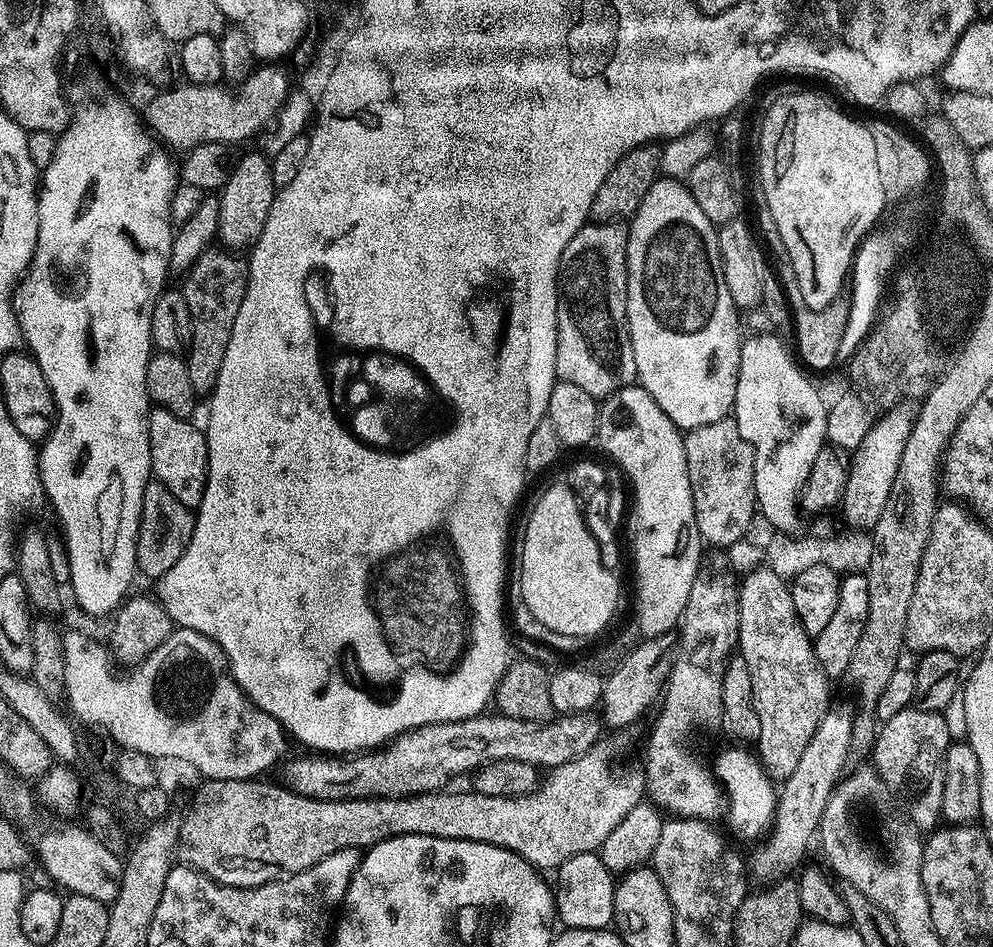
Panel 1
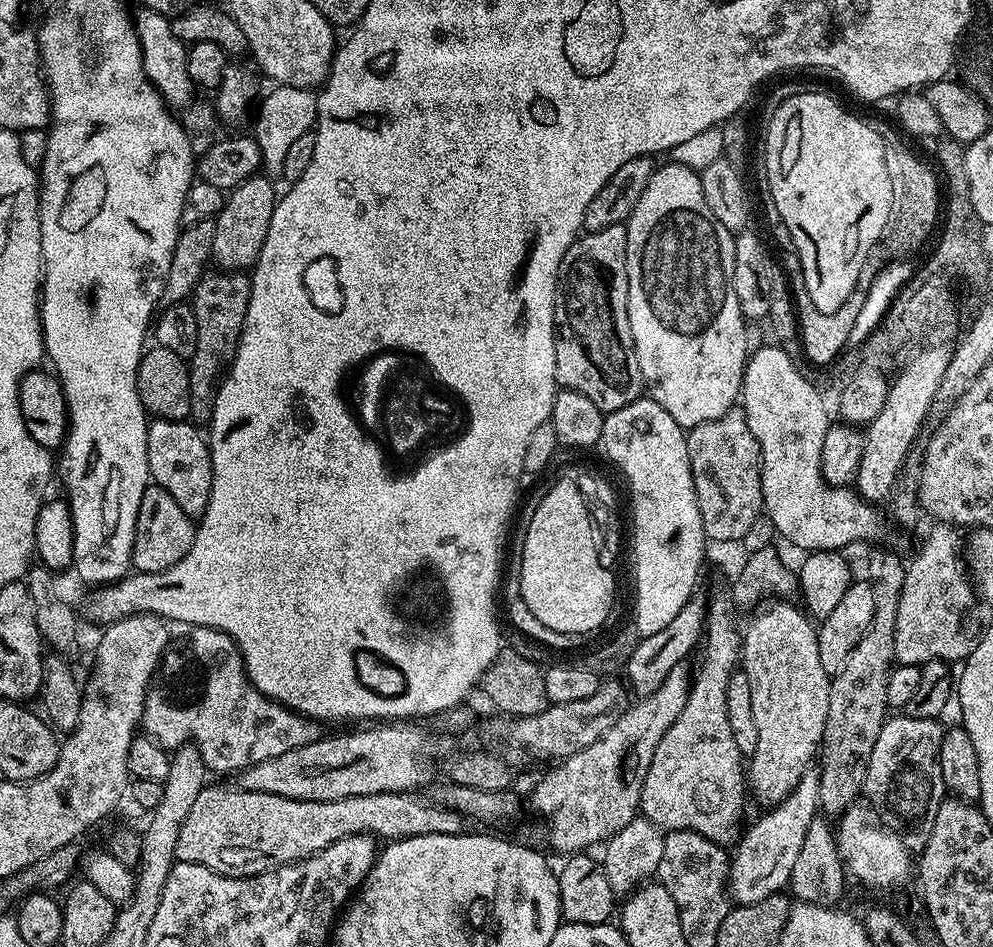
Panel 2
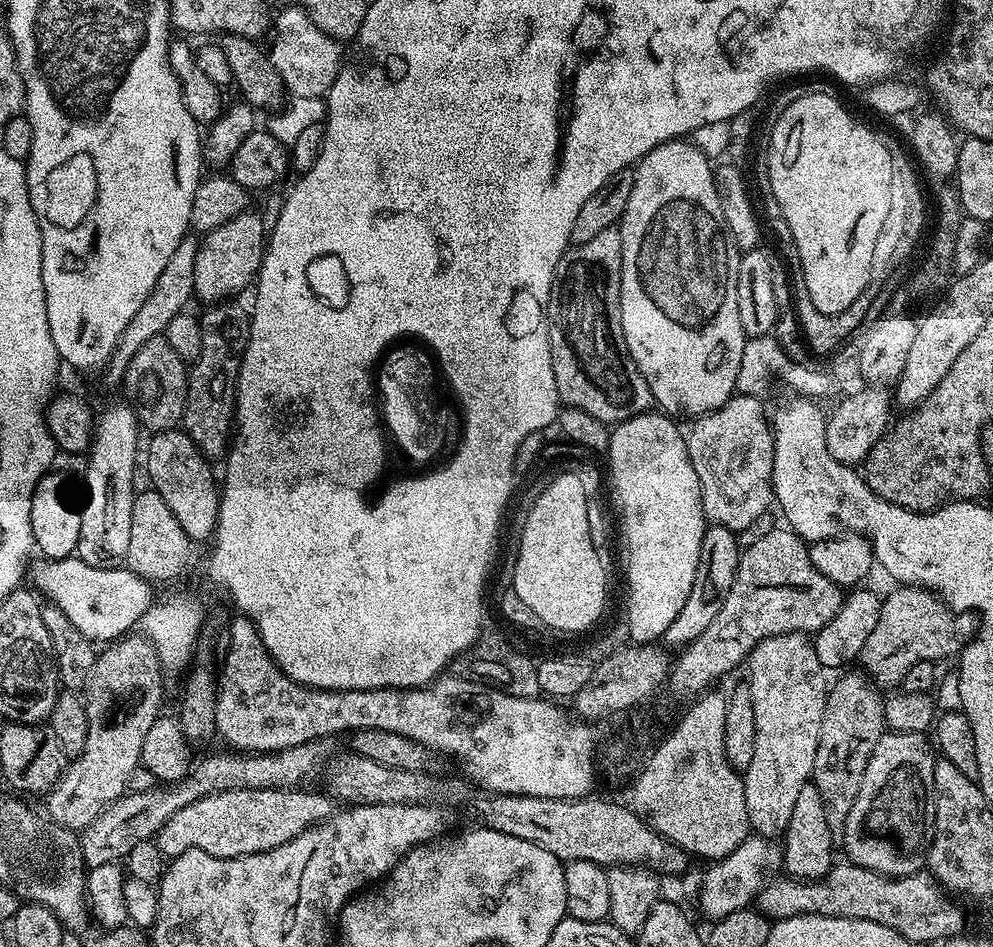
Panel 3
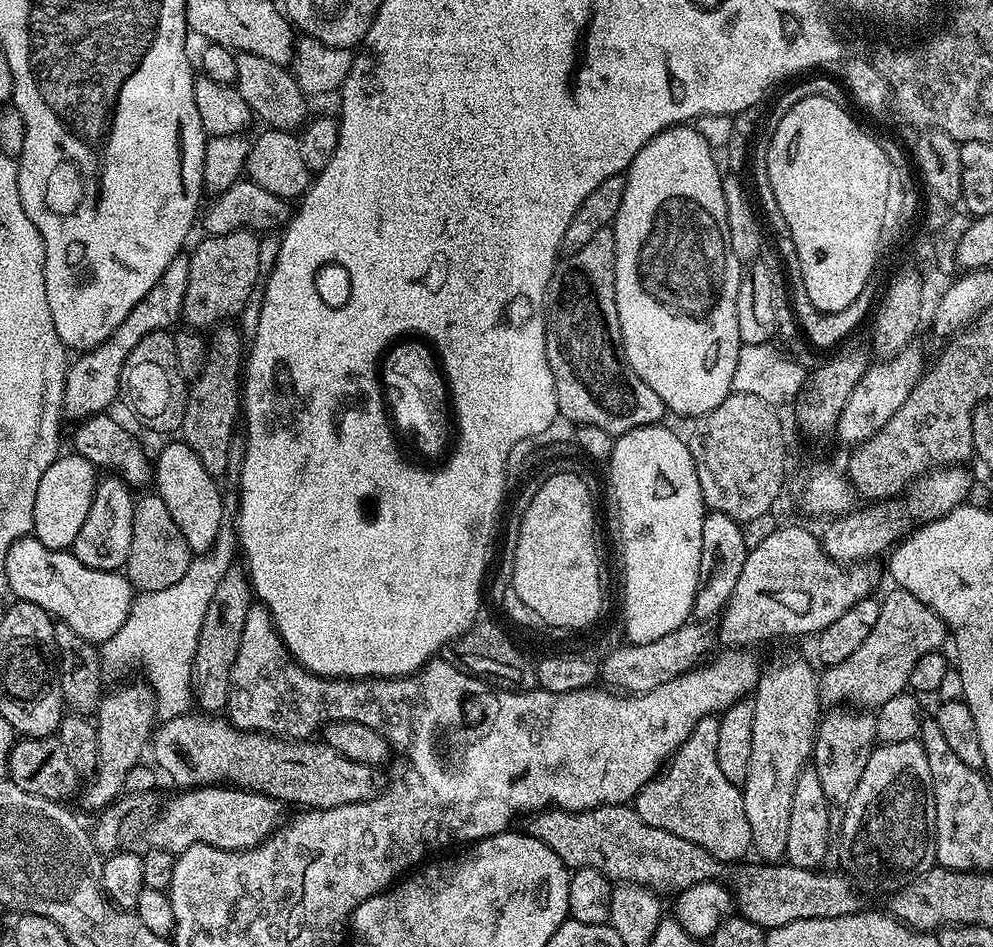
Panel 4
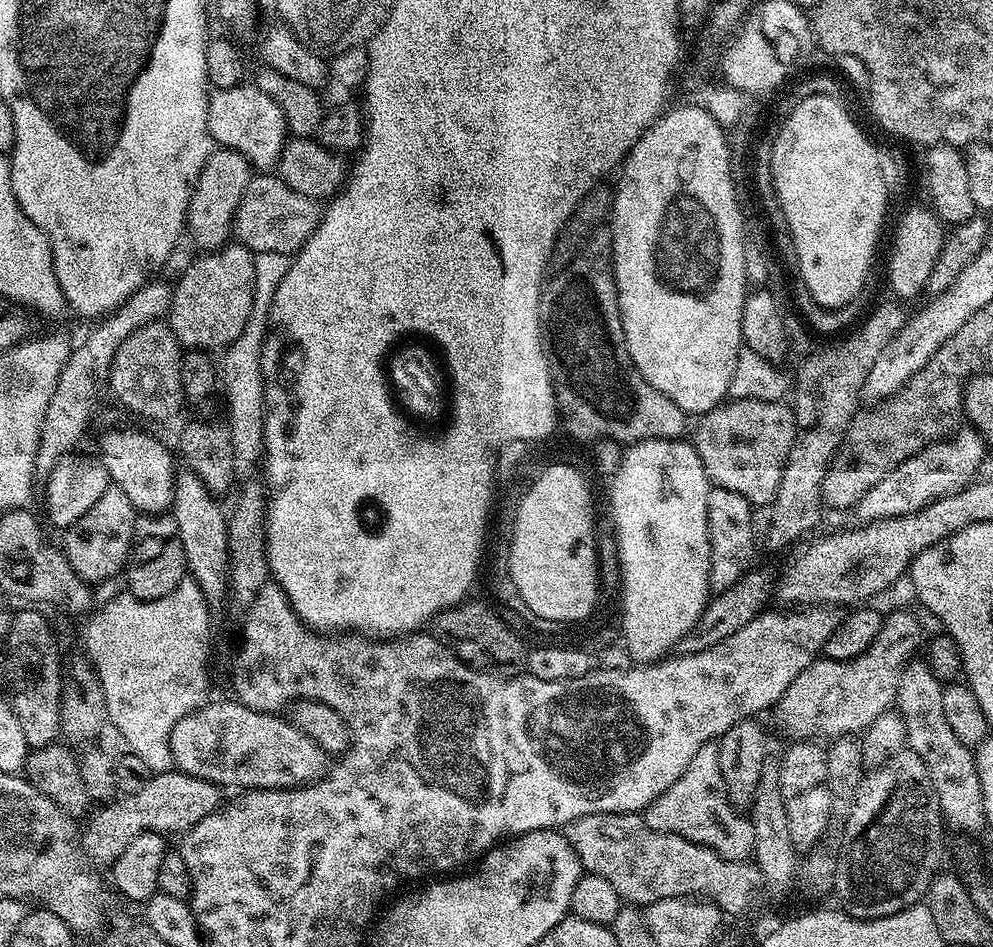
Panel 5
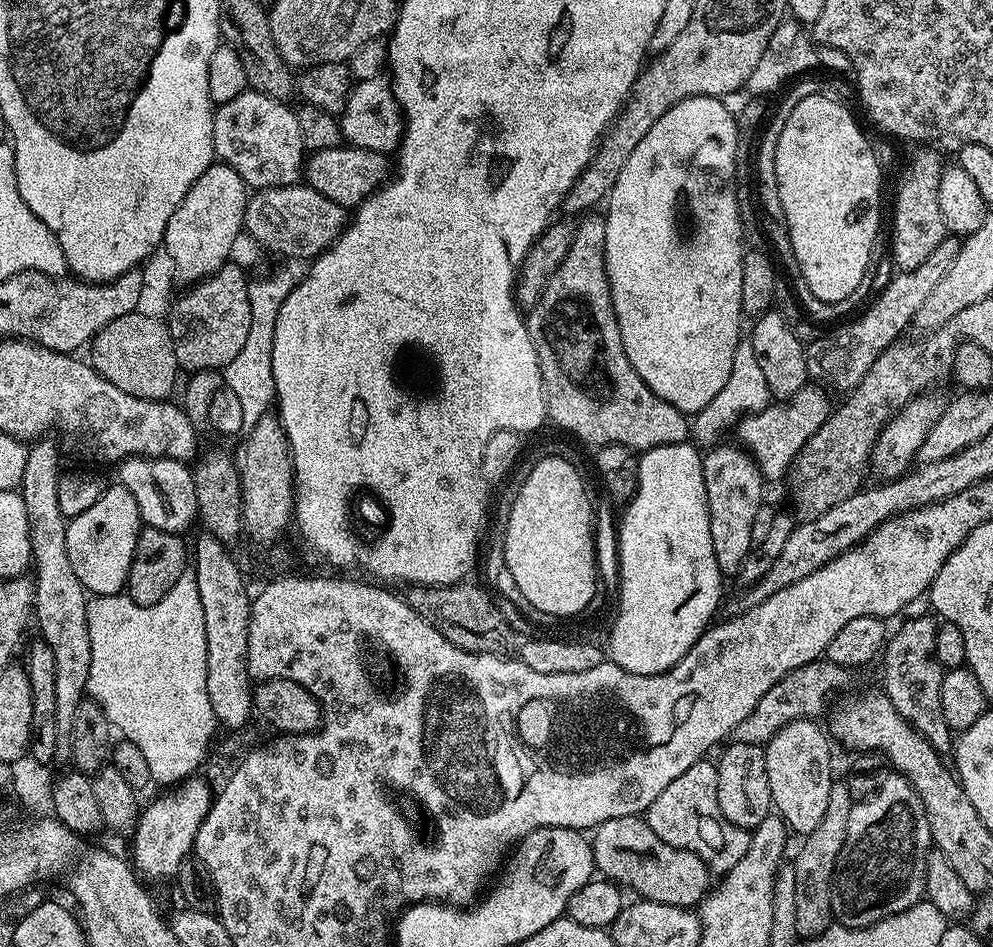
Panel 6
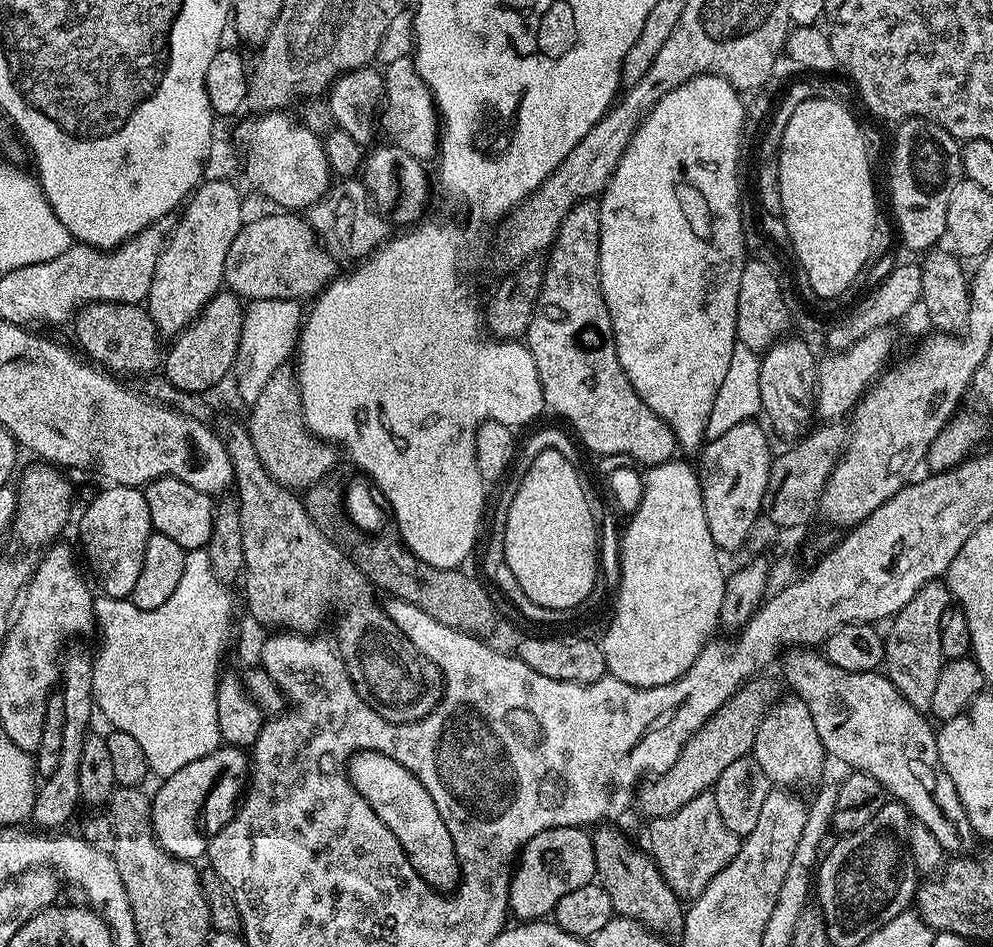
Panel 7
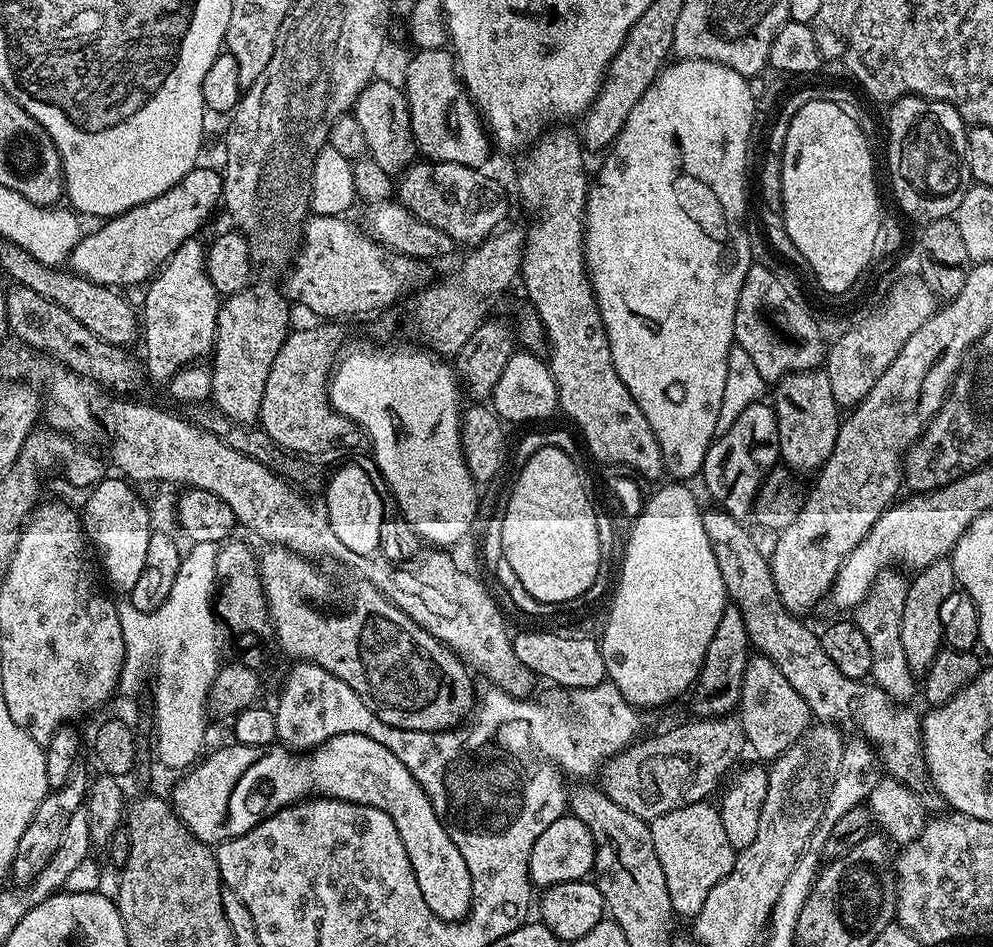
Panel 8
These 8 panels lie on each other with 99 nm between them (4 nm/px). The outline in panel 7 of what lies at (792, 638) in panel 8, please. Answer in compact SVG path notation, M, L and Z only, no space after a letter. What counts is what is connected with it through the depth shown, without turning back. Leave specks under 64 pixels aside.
M797 646L783 653L783 681L789 684L791 691L806 707L810 709L810 718L814 718L814 730L818 730L818 738L822 742L825 753L836 760L841 760L846 769L852 772L863 772L874 778L884 788L885 793L893 801L899 802L922 825L948 854L968 854L974 841L974 833L970 826L970 818L966 818L966 810L962 806L962 798L958 798L958 790L954 790L954 782L950 782L950 774L942 766L938 758L937 729L933 721L925 713L920 712L906 698L898 694L894 682L890 682L883 671L855 672L842 670L842 666L834 666L823 654L812 646Z

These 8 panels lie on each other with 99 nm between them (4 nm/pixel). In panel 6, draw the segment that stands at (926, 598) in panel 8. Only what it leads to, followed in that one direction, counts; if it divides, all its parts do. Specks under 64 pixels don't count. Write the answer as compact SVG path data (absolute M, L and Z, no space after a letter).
M931 615L916 616L908 620L896 633L887 637L882 653L884 660L884 685L882 691L894 702L894 710L906 718L906 722L939 754L951 753L954 748L954 733L942 718L940 691L945 669L941 668L934 654L934 638L937 621Z

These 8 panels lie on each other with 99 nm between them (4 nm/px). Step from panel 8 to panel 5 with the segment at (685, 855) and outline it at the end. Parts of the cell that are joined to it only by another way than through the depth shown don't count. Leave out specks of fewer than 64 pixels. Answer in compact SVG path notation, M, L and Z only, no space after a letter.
M709 742L690 758L690 766L682 770L678 782L670 786L653 804L648 805L642 813L648 827L659 832L673 832L682 838L686 838L695 844L706 846L714 850L724 860L748 860L753 855L754 826L751 819L743 811L728 801L726 794L726 782L722 778L722 766L720 765L720 749L715 743Z

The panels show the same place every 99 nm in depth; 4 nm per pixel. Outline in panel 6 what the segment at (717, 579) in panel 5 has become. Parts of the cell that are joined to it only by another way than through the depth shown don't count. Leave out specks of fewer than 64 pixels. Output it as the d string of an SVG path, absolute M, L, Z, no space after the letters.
M716 446L705 451L702 456L710 514L710 538L714 542L714 558L718 562L721 573L736 574L739 573L742 562L746 562L746 558L753 550L751 530L754 514L757 513L760 504L765 503L766 481L760 475L760 467L743 447L720 447Z

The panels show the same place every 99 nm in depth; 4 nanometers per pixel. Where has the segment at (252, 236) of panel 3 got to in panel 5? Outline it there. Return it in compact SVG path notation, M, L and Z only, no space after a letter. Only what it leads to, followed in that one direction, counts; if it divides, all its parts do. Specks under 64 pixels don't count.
M229 242L222 248L214 248L200 254L181 274L180 281L172 288L172 302L166 313L166 323L181 346L188 350L211 353L212 348L224 350L242 334L254 296L254 260L251 248L246 248L239 242Z

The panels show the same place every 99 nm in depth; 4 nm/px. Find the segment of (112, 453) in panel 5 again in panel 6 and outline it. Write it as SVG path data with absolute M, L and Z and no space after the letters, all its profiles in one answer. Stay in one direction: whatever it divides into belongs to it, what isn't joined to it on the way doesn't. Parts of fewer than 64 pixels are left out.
M127 456L118 465L120 471L119 487L130 490L134 502L138 506L141 521L154 530L166 530L184 534L184 531L196 524L198 520L198 494L194 490L192 468L185 461L166 458L165 456Z

